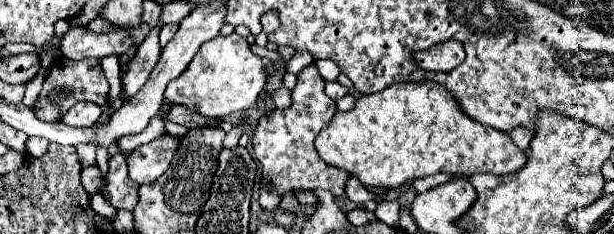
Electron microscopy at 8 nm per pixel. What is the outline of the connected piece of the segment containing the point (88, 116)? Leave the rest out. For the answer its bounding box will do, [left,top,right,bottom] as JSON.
[61,102,101,126]

